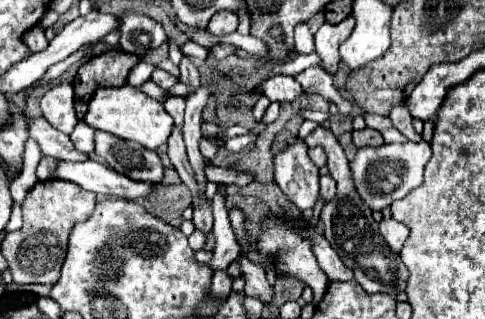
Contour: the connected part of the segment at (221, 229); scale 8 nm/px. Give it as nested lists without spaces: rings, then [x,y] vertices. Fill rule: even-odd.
[[[219,193],[213,197],[213,217],[215,217],[213,235],[215,235],[217,243],[215,243],[213,259],[211,259],[209,267],[213,271],[217,271],[217,269],[227,269],[229,263],[241,255],[241,247],[231,231],[229,219],[223,217],[223,197]]]

